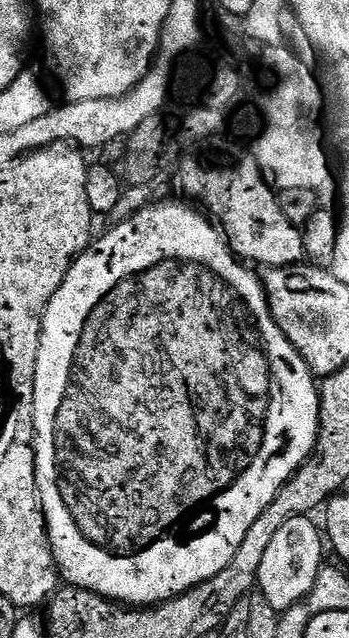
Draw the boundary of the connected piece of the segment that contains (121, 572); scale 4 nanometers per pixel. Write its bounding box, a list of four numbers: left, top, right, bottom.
[34,203,319,607]

